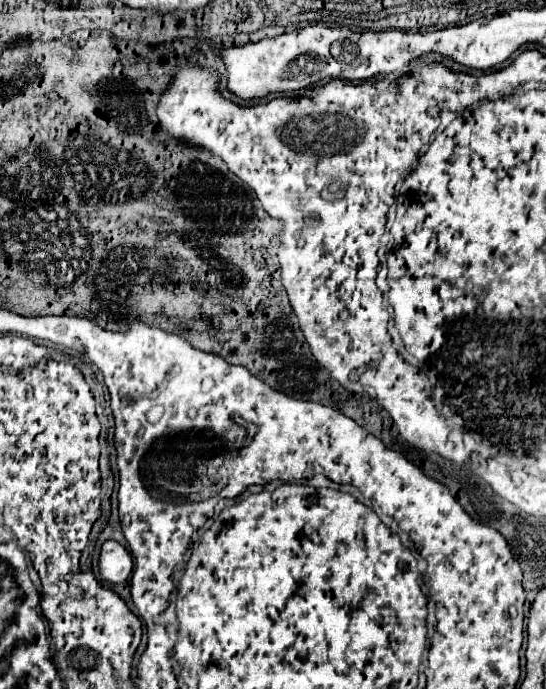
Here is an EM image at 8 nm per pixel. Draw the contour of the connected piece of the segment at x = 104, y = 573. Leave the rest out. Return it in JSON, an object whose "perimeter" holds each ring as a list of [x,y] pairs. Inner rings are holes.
{"perimeter":[[[105,541],[99,555],[99,571],[101,579],[107,583],[123,583],[133,569],[133,559],[129,551],[117,541]]]}

